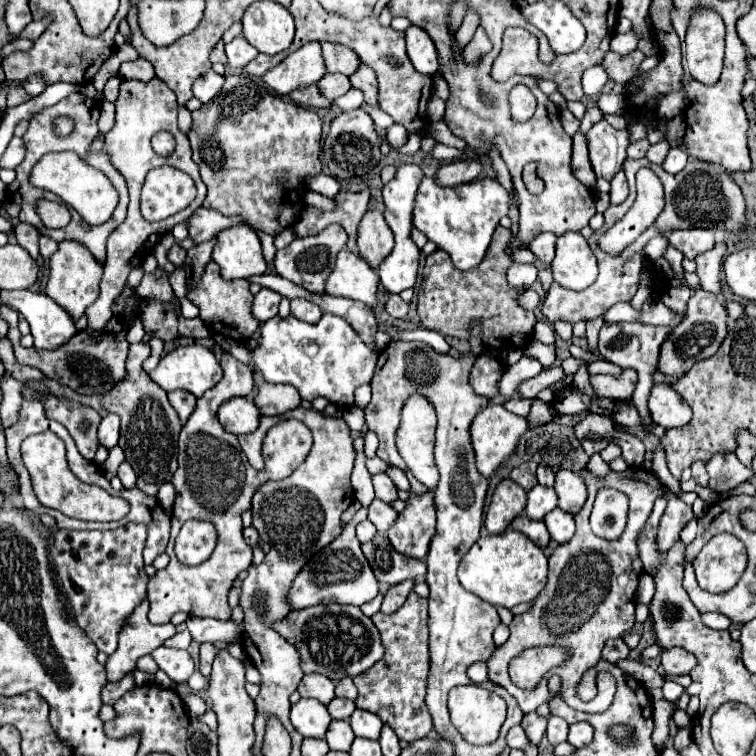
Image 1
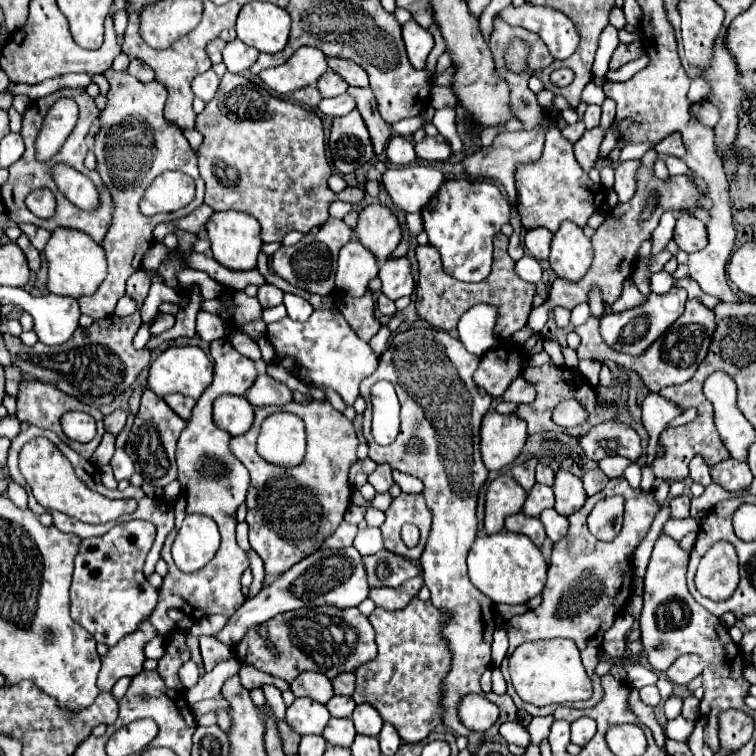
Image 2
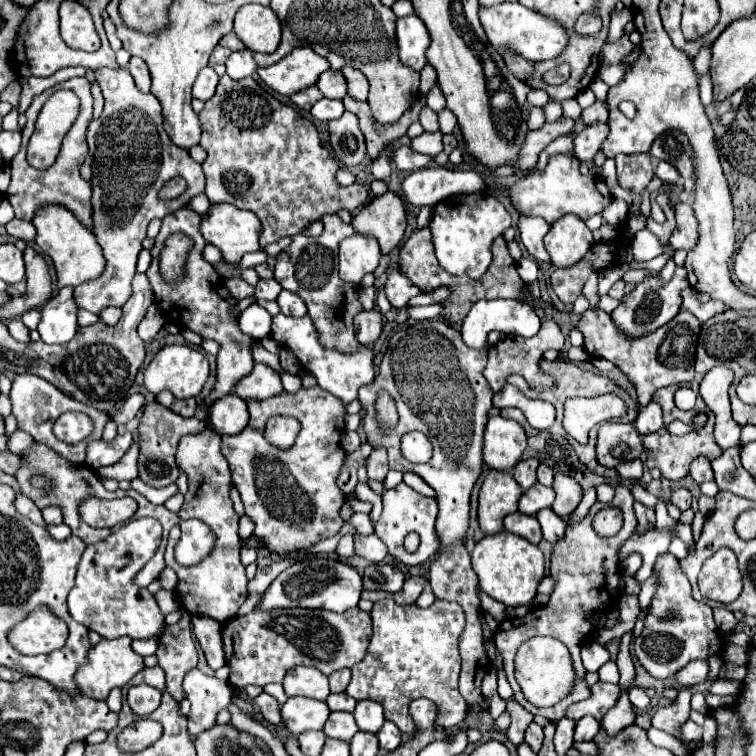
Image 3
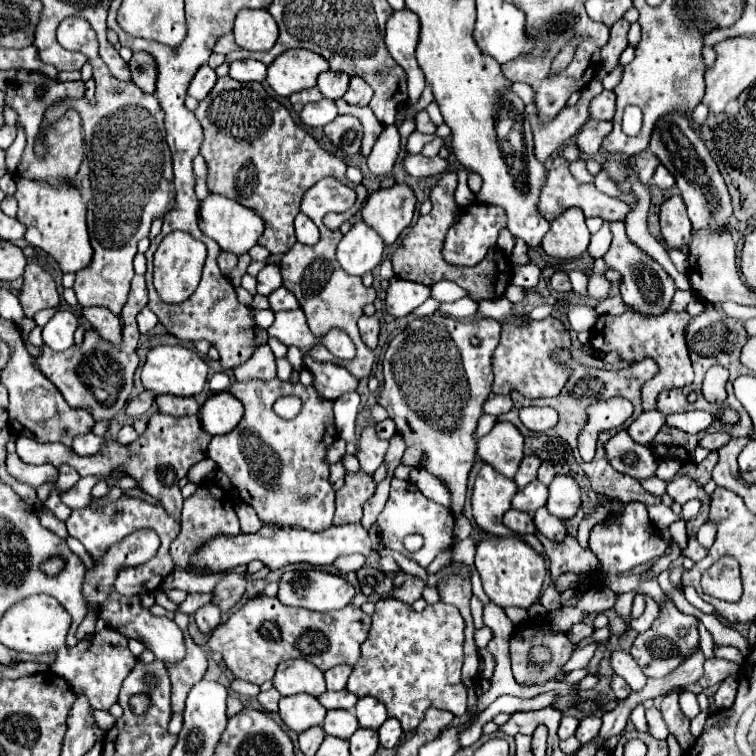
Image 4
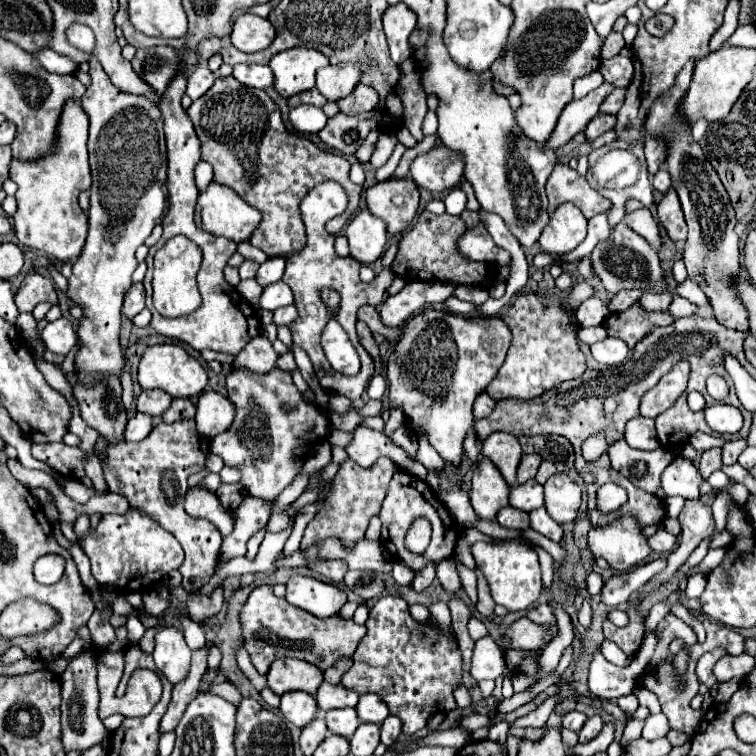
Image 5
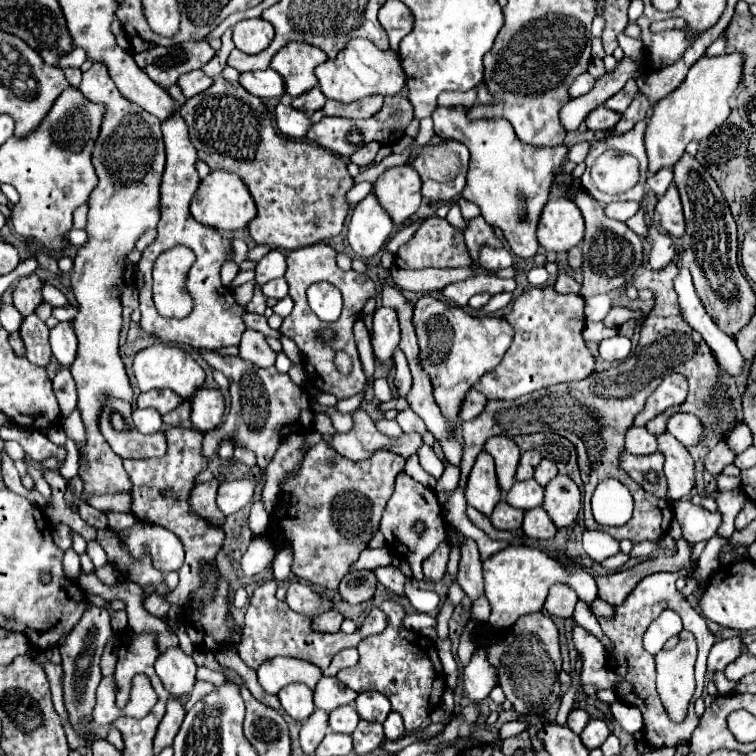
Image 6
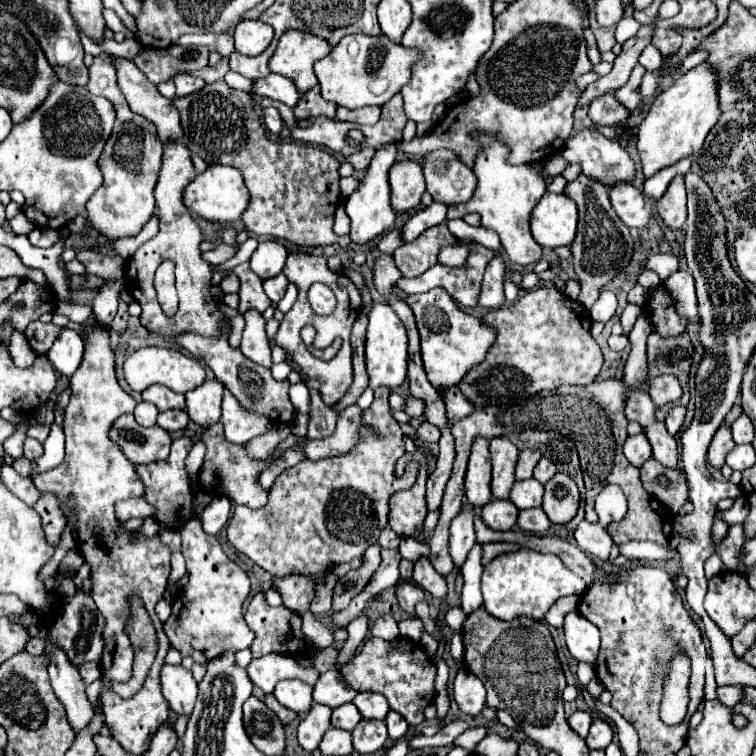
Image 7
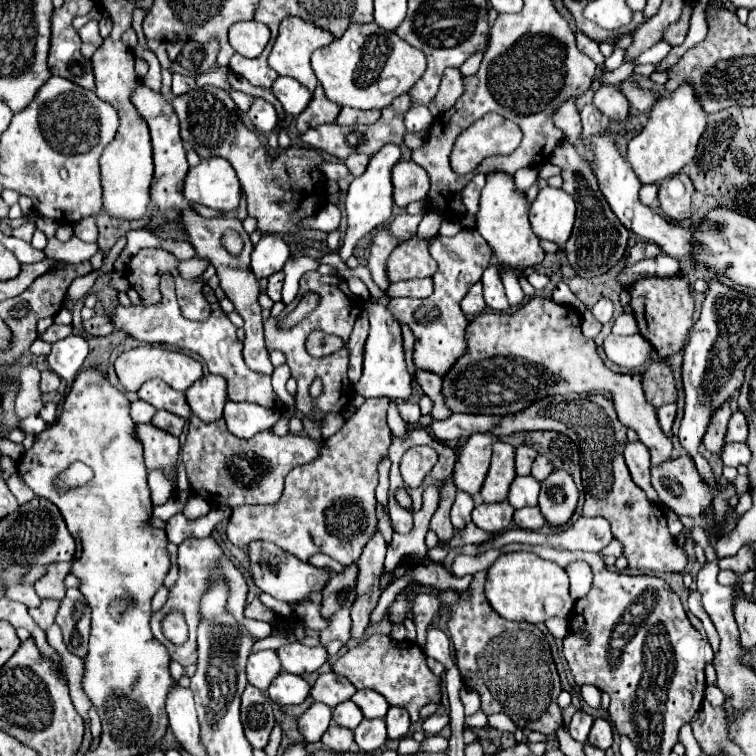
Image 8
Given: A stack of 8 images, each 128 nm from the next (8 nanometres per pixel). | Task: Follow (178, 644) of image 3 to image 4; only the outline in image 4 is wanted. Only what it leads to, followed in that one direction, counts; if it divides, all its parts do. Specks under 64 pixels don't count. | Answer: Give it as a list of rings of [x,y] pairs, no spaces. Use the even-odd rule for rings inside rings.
[[[156,592],[156,602],[176,614],[174,622],[184,632],[184,644],[186,644],[186,656],[184,660],[176,664],[164,664],[170,680],[172,680],[172,712],[182,712],[186,696],[206,672],[208,666],[208,654],[219,652],[223,654],[226,666],[237,679],[252,682],[262,686],[266,680],[272,680],[276,674],[276,668],[282,660],[292,658],[304,658],[318,666],[322,672],[330,670],[338,664],[356,664],[360,658],[360,646],[368,638],[370,630],[370,616],[364,614],[356,606],[346,606],[336,612],[312,612],[306,608],[292,608],[280,604],[280,600],[266,598],[266,596],[254,596],[246,602],[244,608],[234,612],[228,622],[220,624],[216,628],[206,646],[194,644],[194,640],[188,634],[188,614],[178,612],[178,604],[174,604],[166,594]]]

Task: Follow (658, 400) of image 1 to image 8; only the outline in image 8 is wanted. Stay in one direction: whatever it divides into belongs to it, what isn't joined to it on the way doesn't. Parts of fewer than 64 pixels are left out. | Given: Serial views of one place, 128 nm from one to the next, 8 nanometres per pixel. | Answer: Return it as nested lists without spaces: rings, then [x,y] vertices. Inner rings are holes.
[[[628,442],[624,448],[624,458],[630,468],[632,480],[646,492],[646,496],[656,504],[656,490],[650,484],[650,454],[648,448],[638,442]]]

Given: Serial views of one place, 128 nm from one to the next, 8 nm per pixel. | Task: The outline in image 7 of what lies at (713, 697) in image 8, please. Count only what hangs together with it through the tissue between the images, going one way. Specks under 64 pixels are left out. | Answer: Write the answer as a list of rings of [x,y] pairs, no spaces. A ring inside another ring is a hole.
[[[722,686],[718,688],[718,700],[730,708],[734,708],[738,702],[742,702],[744,692],[740,686]]]

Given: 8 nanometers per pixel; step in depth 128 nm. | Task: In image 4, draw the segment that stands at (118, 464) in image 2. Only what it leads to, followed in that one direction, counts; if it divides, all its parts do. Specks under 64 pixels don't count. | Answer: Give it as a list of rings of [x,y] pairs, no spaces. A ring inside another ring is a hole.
[[[126,424],[126,426],[122,426],[122,428],[120,428],[116,442],[118,442],[118,444],[122,444],[122,446],[128,446],[128,444],[136,442],[136,438],[138,438],[136,430],[134,430],[130,424]],[[92,432],[90,434],[84,434],[84,436],[78,436],[74,440],[74,452],[78,456],[92,456],[92,454],[96,454],[102,448],[104,448],[104,438],[94,436]]]

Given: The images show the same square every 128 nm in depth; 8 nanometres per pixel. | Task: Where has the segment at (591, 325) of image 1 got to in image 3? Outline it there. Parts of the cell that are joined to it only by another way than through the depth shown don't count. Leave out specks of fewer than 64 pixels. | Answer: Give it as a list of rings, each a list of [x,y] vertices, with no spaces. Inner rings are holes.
[[[592,274],[592,276],[588,278],[588,282],[584,284],[582,294],[588,298],[590,308],[596,308],[596,306],[598,306],[598,302],[600,302],[600,296],[598,296],[598,274]]]

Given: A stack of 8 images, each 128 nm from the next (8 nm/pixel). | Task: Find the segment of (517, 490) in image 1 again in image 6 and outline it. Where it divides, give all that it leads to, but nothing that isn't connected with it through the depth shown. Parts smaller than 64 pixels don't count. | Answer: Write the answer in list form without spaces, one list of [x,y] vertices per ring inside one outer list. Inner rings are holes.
[[[482,450],[468,476],[466,502],[484,516],[490,516],[500,500],[502,500],[502,490],[498,486],[498,478],[494,472],[494,460],[486,450]],[[556,582],[556,584],[550,586],[550,592],[548,592],[548,598],[546,598],[544,610],[548,614],[556,614],[556,616],[562,616],[562,618],[570,618],[572,612],[574,612],[576,602],[578,602],[576,592],[570,586]]]

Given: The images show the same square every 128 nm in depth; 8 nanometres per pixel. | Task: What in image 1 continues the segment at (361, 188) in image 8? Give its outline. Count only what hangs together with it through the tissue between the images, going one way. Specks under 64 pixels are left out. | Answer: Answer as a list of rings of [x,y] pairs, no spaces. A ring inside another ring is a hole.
[[[340,250],[336,258],[336,266],[326,280],[326,294],[360,300],[370,308],[378,306],[376,290],[378,290],[378,274],[372,270],[358,254],[350,250]]]

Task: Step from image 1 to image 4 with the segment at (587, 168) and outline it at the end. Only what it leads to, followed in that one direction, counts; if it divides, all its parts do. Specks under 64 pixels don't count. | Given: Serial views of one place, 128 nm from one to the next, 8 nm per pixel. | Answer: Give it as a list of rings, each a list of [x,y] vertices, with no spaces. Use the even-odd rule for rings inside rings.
[[[588,120],[580,134],[576,136],[576,146],[584,152],[584,154],[596,154],[600,150],[602,140],[610,134],[612,130],[612,122],[600,122],[600,120]]]

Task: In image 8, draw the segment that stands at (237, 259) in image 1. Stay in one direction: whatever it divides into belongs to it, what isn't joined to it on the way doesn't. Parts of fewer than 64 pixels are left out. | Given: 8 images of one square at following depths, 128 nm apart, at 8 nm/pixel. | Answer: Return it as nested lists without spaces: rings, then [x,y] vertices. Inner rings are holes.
[[[208,158],[188,170],[182,194],[188,202],[218,212],[232,212],[242,198],[242,186],[228,160]]]

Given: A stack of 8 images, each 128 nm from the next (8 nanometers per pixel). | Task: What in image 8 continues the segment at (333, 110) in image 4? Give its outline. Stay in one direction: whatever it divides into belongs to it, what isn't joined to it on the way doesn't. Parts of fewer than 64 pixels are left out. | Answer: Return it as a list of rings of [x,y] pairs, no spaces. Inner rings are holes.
[[[256,98],[252,108],[248,110],[248,116],[252,120],[252,124],[262,130],[262,132],[272,132],[276,128],[276,110],[270,102]]]

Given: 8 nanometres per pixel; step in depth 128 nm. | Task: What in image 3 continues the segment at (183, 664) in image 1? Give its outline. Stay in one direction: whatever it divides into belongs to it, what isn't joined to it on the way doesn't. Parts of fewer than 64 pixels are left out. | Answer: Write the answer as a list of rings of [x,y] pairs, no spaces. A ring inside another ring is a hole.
[[[152,638],[150,640],[134,640],[132,648],[140,656],[150,656],[150,654],[154,654],[158,650],[158,642],[156,642],[156,638],[154,640]],[[192,668],[184,676],[182,686],[192,702],[192,710],[188,714],[188,730],[194,740],[200,732],[216,724],[218,712],[230,704],[232,688],[228,682],[218,680],[214,676],[206,676],[198,668]]]

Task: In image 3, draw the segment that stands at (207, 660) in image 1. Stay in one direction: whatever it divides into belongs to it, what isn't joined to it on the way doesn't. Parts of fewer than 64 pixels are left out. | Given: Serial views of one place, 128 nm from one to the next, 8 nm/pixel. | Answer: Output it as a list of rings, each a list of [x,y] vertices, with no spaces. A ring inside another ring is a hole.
[[[192,616],[192,628],[204,650],[208,666],[212,670],[218,670],[220,666],[224,666],[226,660],[224,660],[222,636],[220,636],[220,630],[222,630],[220,622],[216,622],[210,616]]]

